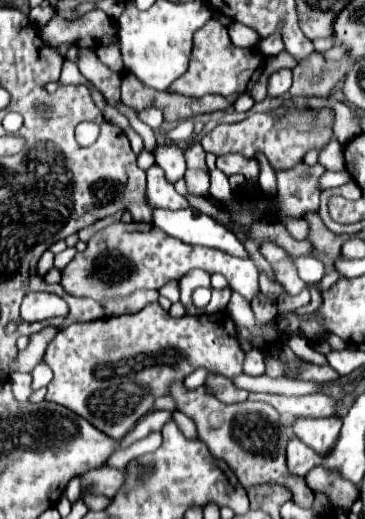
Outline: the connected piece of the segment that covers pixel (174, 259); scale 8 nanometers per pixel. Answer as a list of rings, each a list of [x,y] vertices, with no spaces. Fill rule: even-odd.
[[[114,223],[98,231],[86,251],[76,257],[62,271],[62,287],[68,295],[92,297],[96,301],[126,297],[136,289],[160,289],[168,279],[182,279],[190,269],[204,269],[208,273],[222,273],[232,287],[244,299],[252,299],[260,293],[258,269],[248,259],[236,259],[220,249],[208,249],[202,245],[188,245],[168,237],[152,223]]]

